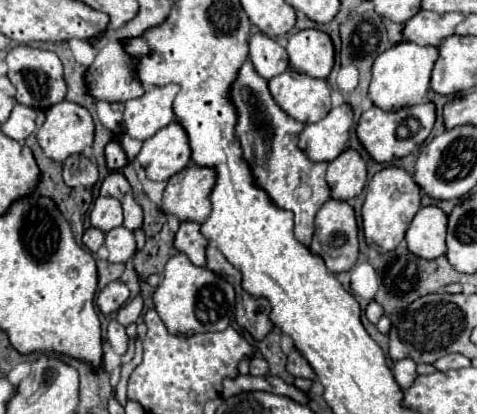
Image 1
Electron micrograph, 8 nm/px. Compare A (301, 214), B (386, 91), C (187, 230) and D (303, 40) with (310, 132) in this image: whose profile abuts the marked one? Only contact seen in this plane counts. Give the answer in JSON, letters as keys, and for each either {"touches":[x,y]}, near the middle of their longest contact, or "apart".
{"A":{"touches":[304,152]},"B":"apart","C":"apart","D":"apart"}

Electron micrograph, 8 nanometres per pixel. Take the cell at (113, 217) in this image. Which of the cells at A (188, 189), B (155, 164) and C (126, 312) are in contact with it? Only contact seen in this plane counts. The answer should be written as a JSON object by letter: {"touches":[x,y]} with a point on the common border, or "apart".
{"A":"apart","B":"apart","C":"apart"}

